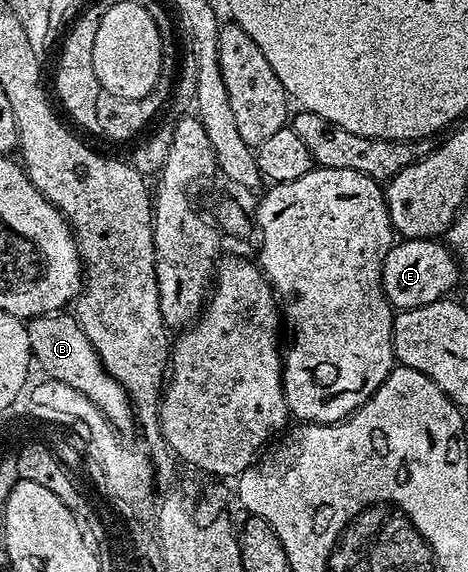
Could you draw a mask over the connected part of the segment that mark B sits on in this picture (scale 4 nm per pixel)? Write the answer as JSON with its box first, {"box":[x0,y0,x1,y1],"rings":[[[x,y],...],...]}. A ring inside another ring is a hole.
{"box":[26,314,136,433],"rings":[[[65,314],[38,315],[26,323],[26,332],[30,342],[30,353],[35,364],[43,367],[45,374],[56,381],[64,381],[64,385],[72,385],[78,389],[104,413],[111,427],[119,433],[135,430],[136,408],[130,395],[116,377],[102,367],[96,349],[92,349],[92,341],[84,333],[84,329],[76,321],[66,323]]]}

